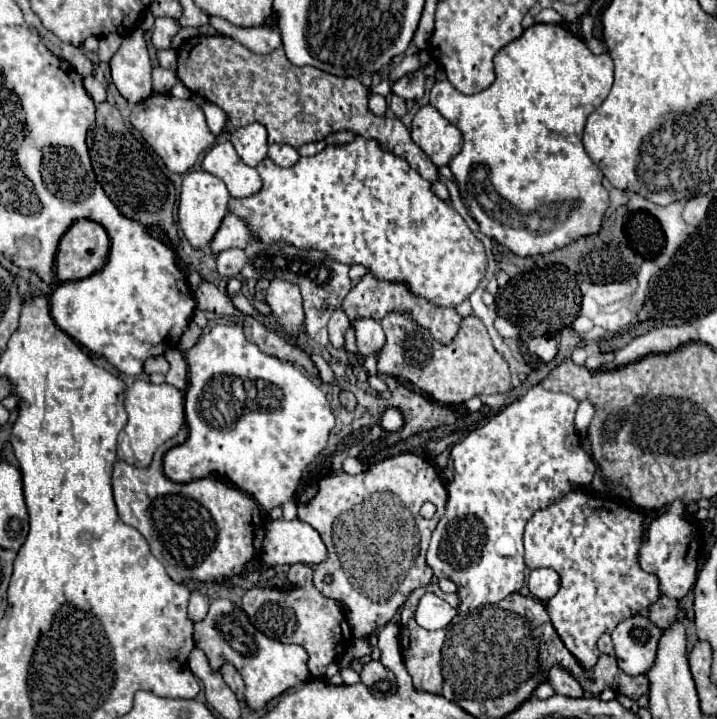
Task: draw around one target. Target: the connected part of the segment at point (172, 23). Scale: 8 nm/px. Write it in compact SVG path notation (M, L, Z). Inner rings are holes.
M156 18L154 30L152 30L152 44L156 50L168 50L172 44L172 38L178 34L180 24L174 18Z

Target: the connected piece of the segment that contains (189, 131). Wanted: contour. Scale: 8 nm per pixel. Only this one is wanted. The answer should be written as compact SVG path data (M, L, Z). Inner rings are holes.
M152 94L130 112L130 124L144 136L144 140L162 158L168 170L176 174L188 172L198 160L200 152L214 144L214 134L210 132L202 108L188 100L178 100L172 94Z

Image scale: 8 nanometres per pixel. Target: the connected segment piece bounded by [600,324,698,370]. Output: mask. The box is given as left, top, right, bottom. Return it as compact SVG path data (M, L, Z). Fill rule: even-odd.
M682 324L682 326L662 326L656 330L650 330L644 336L634 338L630 344L626 344L622 350L614 352L614 358L610 362L604 362L600 370L614 370L632 362L642 360L648 354L664 354L664 352L674 352L684 344L696 342L698 332L692 324Z

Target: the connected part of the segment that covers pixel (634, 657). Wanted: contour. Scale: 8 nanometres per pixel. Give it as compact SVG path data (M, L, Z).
M644 614L620 622L612 632L618 668L630 676L646 674L656 658L660 632Z

